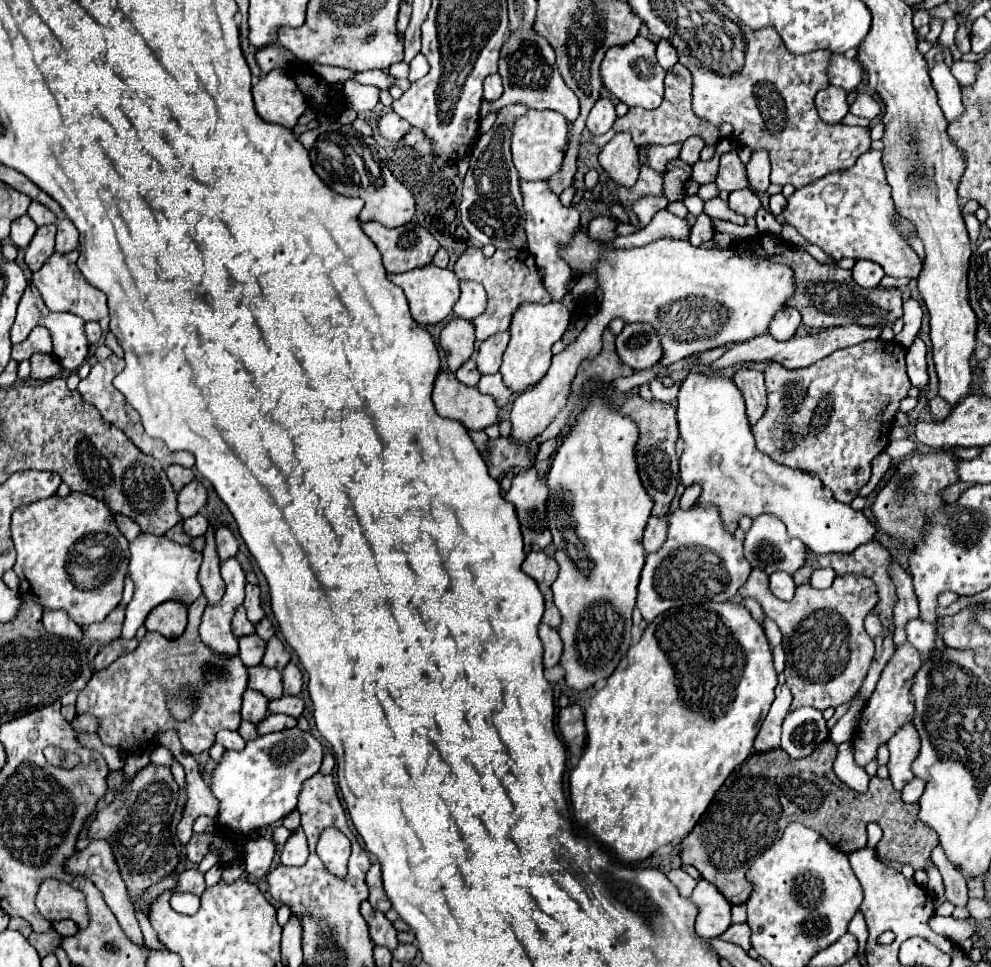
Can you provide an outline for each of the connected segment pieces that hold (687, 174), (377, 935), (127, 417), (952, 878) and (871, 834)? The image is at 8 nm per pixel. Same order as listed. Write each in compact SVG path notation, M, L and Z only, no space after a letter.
M678 158L667 165L663 184L663 194L669 202L682 201L685 198L685 183L691 178L692 170L685 168L685 162Z
M369 901L361 903L361 915L363 915L363 919L369 925L369 935L371 935L373 943L381 945L381 947L387 947L387 949L393 951L397 947L397 931L393 929L391 921L387 921L381 911L373 909L369 905Z
M109 355L107 359L99 361L99 363L91 369L91 373L89 373L85 379L81 379L77 391L81 393L81 397L83 397L87 403L91 403L91 405L95 405L95 407L99 409L99 413L103 415L103 419L105 419L107 423L119 427L119 429L121 429L121 431L123 431L123 433L125 433L125 435L127 435L127 437L129 437L143 453L153 455L153 457L159 459L163 465L179 463L179 465L183 465L183 467L193 467L195 459L193 459L191 453L187 453L187 451L171 451L171 453L169 453L167 445L165 445L161 439L153 439L153 437L147 437L147 435L145 435L137 411L135 411L133 407L129 407L129 403L125 401L125 397L113 387L113 377L115 377L123 367L125 367L123 359L119 359L119 357L115 357L115 355Z
M935 847L931 859L933 859L933 863L937 865L937 869L939 869L941 875L943 875L947 901L951 901L955 907L965 907L969 897L967 897L965 877L961 875L961 871L955 871L955 867L947 861L947 857L945 857L945 853L943 853L941 847Z
M869 823L869 825L867 825L867 847L873 849L873 847L879 843L881 837L883 837L881 827L879 827L877 823Z

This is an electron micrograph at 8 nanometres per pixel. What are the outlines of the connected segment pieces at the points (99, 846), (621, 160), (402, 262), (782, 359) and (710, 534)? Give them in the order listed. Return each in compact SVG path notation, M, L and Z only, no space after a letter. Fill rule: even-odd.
M93 839L93 841L89 843L89 847L83 849L83 851L79 851L77 855L73 855L73 857L65 863L65 867L67 867L67 871L71 871L71 873L81 873L81 875L85 875L87 879L91 879L91 881L99 887L99 891L103 893L105 903L109 905L109 909L111 909L113 915L117 917L117 921L119 921L121 929L125 931L127 939L131 939L135 945L145 947L143 933L141 933L139 923L137 923L135 913L133 913L133 903L129 901L127 887L125 887L125 883L123 883L123 879L121 879L121 875L119 875L119 869L117 869L115 857L113 857L111 843L109 843L107 839Z
M627 131L617 133L599 153L599 165L607 171L607 175L623 185L633 187L639 175L639 159L637 159L637 145L629 139Z
M369 221L369 223L363 223L363 231L375 243L375 247L379 249L379 253L383 257L383 267L385 267L387 273L405 273L405 271L411 271L415 267L427 265L427 263L433 261L435 253L441 247L439 241L431 235L431 231L417 225L417 223L407 223L407 227L389 229L389 227L381 225L381 223Z
M849 325L849 327L833 327L833 329L825 329L807 337L791 337L789 341L775 341L771 335L759 335L755 339L749 339L745 343L737 343L733 347L729 347L715 363L711 363L711 371L719 371L719 369L727 369L727 367L735 367L739 363L781 363L787 369L797 369L797 367L807 367L827 355L831 355L837 349L845 349L845 347L853 347L859 345L867 339L877 339L879 337L879 327L857 327L857 325Z
M693 505L689 509L675 507L669 515L667 539L661 545L661 551L647 555L637 607L645 621L653 621L657 615L693 603L723 603L729 601L739 587L747 581L751 573L751 563L743 555L743 541L737 541L721 523L721 515L713 505Z

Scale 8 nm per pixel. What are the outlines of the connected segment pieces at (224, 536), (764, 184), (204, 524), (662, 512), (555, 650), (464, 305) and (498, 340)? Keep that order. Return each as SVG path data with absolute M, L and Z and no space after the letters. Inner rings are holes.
M219 527L215 531L215 539L217 539L217 553L221 561L227 561L237 555L237 539L227 527Z
M753 153L751 161L747 163L747 179L749 179L749 187L753 193L759 191L767 191L769 187L769 173L771 173L771 165L769 165L769 157L767 153Z
M197 513L197 515L193 515L193 517L189 517L189 519L183 521L183 529L185 529L185 533L189 537L205 535L207 527L209 527L209 521L207 521L207 517L203 513Z
M633 395L621 405L621 415L627 415L633 419L639 427L639 439L635 445L637 465L639 465L639 477L645 487L645 491L653 499L653 515L665 517L669 513L671 501L675 497L677 485L679 485L679 461L675 455L675 441L679 437L677 419L675 419L675 405L661 403L661 401L645 401L639 395Z
M541 623L539 625L539 637L543 641L543 647L545 647L545 667L553 667L559 663L559 657L561 657L561 651L563 651L563 643L561 643L561 637L557 633L557 629Z
M461 281L461 297L453 307L453 313L463 319L475 319L477 315L483 315L487 307L487 295L485 289L479 283L473 281Z
M497 333L481 343L481 347L475 353L475 363L481 375L491 375L501 369L501 357L509 343L509 333Z

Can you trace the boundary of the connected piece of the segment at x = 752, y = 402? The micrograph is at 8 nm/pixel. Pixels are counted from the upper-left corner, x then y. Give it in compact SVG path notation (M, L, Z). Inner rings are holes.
M737 369L733 375L733 383L743 393L745 405L747 405L747 417L749 423L757 423L767 407L767 389L765 389L765 377L757 369Z

